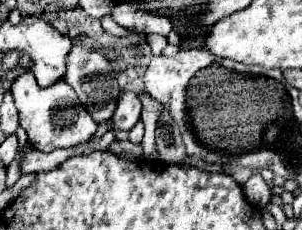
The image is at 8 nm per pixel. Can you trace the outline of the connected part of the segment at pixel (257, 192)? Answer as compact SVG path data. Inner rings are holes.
M254 173L246 183L244 183L244 193L246 199L250 199L250 203L254 203L254 207L264 207L270 201L270 187L266 185L266 181L262 179L262 175Z

